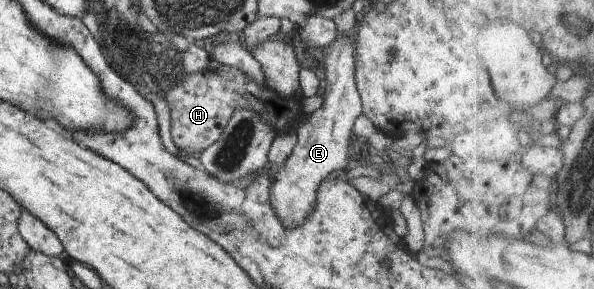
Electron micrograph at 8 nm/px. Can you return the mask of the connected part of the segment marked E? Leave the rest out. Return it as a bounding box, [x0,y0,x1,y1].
[269,33,362,229]

